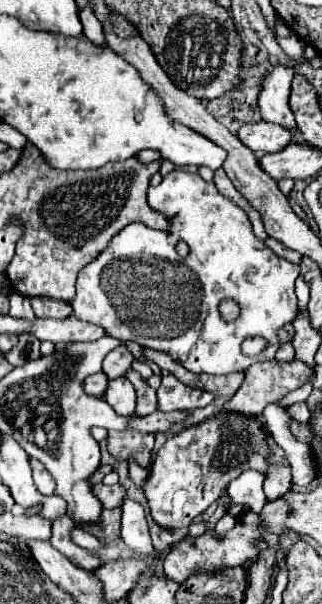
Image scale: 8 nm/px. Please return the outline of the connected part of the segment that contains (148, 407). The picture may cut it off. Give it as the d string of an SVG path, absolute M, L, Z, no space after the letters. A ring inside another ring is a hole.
M131 368L125 378L129 382L135 384L135 390L137 390L137 414L139 416L147 416L147 414L153 414L157 410L157 396L155 396L155 390L149 388L145 384L145 380Z

